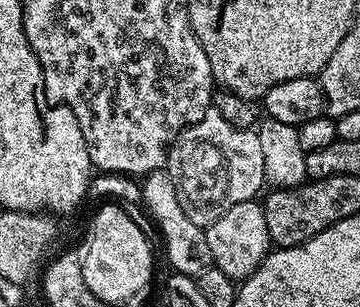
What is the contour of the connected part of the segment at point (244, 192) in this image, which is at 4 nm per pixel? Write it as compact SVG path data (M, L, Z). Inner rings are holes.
M213 111L185 129L170 147L166 172L175 185L180 207L194 224L208 227L228 207L255 200L266 185L264 154L254 129L237 129Z

